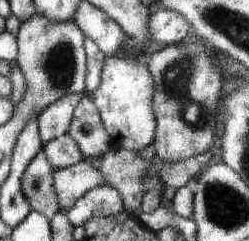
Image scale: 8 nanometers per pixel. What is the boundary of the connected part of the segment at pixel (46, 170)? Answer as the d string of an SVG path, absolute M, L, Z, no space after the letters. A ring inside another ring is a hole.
M41 151L26 168L22 178L22 193L33 211L51 220L61 210L54 190L54 170Z

